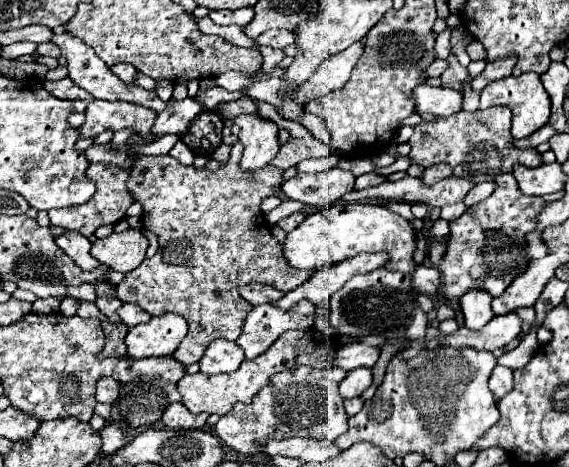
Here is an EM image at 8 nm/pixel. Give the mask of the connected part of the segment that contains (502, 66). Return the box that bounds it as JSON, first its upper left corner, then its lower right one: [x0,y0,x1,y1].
[472,56,516,92]

